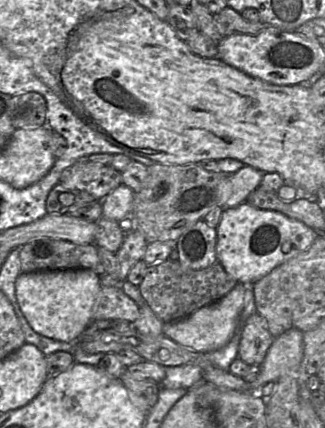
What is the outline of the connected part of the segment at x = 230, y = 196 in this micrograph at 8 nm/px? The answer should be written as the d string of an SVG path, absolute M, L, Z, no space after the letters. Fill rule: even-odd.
M244 165L235 173L226 175L220 184L220 200L218 202L218 205L224 210L227 208L235 207L245 202L248 195L259 186L264 173L271 172L262 172L261 170L256 169L252 166Z

